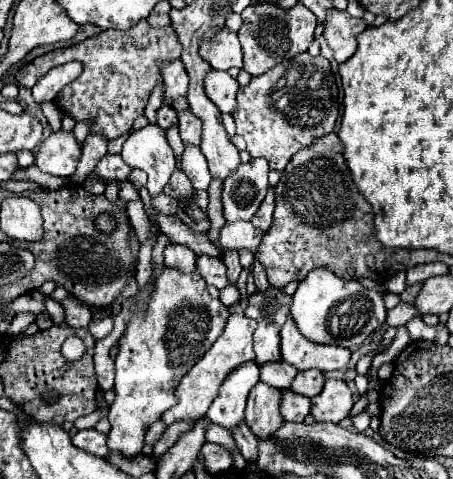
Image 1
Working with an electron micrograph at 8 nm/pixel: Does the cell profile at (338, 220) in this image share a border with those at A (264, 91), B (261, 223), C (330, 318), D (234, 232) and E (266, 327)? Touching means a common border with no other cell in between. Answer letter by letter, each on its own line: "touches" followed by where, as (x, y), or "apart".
A: touches (304, 147)
B: touches (273, 210)
C: touches (328, 270)
D: touches (259, 245)
E: touches (275, 286)

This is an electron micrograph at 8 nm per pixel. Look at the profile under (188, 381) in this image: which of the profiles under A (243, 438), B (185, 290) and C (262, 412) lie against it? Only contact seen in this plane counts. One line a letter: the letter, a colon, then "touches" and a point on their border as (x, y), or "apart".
A: apart
B: touches (194, 363)
C: apart

